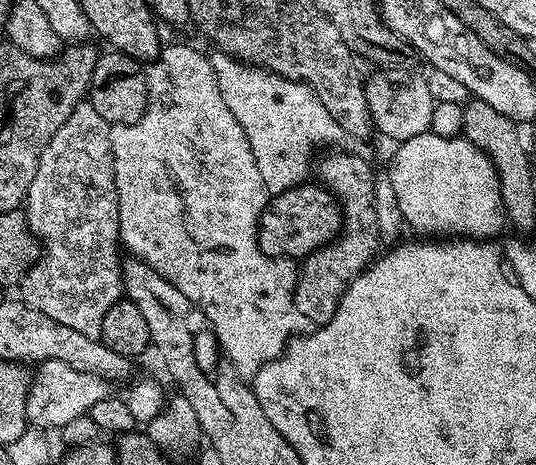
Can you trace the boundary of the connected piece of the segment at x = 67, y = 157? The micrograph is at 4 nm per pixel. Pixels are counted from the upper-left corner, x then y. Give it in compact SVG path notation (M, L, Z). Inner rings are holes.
M88 102L77 104L75 110L71 110L71 118L59 126L47 150L43 150L39 158L39 170L35 170L35 178L25 196L23 211L41 253L37 263L21 279L20 303L39 310L39 314L47 314L47 318L69 326L71 330L77 330L88 340L100 340L103 317L123 296L123 252L119 247L119 198L113 173L111 126L96 112L95 106Z

